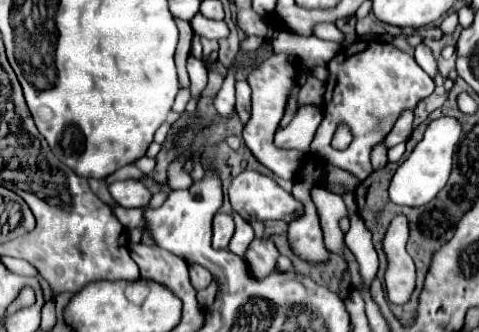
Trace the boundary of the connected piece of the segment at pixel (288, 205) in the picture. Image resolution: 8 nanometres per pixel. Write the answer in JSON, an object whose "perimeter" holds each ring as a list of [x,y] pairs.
{"perimeter":[[[252,170],[240,172],[232,180],[228,194],[230,194],[230,204],[232,204],[234,212],[240,214],[246,222],[252,222],[252,220],[284,220],[286,224],[290,224],[292,220],[296,220],[304,214],[302,202],[298,202],[292,194],[284,192],[272,178],[268,178],[260,172],[252,172]]]}

